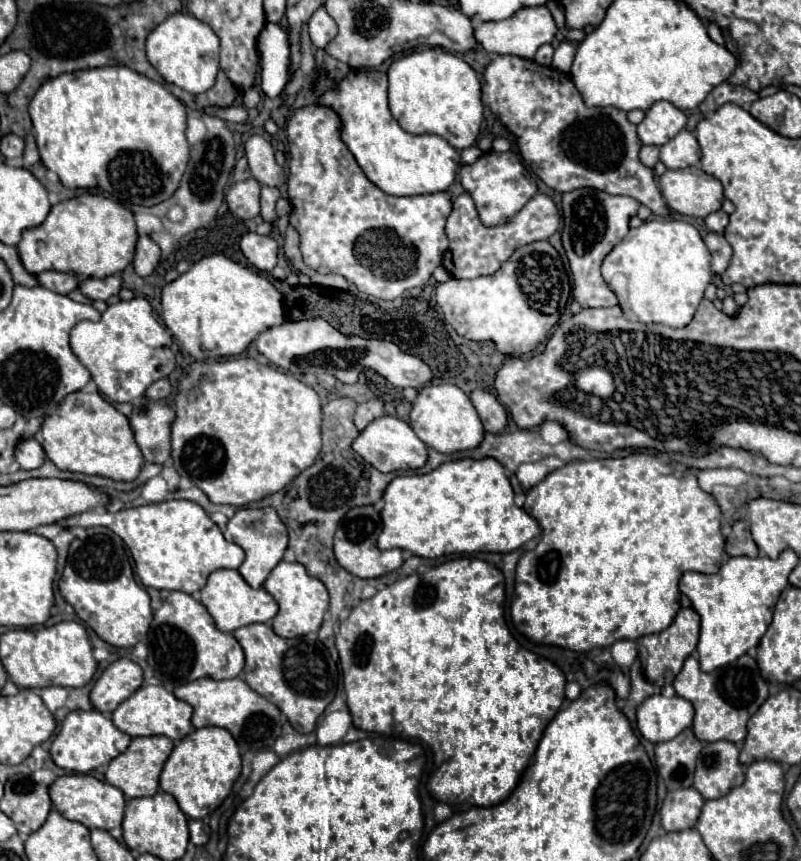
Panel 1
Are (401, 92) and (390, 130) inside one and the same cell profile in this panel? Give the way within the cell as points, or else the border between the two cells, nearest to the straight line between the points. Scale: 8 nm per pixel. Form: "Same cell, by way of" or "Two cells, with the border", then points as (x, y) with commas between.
Two cells, with the border (385, 69), (388, 76), (389, 110), (399, 123), (399, 126), (411, 134), (437, 134), (437, 136), (447, 140), (453, 148), (460, 152)

